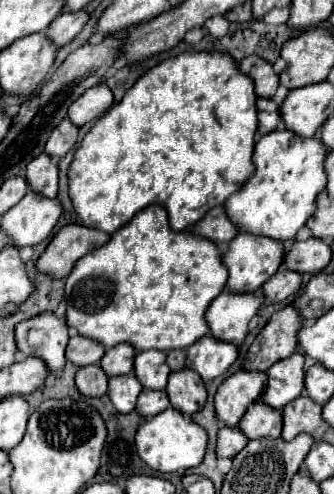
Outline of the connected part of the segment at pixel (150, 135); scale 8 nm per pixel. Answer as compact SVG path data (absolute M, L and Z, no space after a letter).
M183 52L175 58L167 58L163 62L159 62L157 66L153 66L151 70L147 70L123 96L123 100L115 106L111 106L97 122L95 126L85 134L81 146L75 152L75 158L69 166L69 198L73 202L73 208L77 212L77 216L81 218L83 226L87 228L95 228L107 234L113 234L115 230L119 230L123 224L127 224L139 210L147 208L149 204L159 204L167 210L169 214L169 226L175 232L187 230L191 228L195 222L199 222L199 218L203 218L203 214L219 204L223 204L235 190L239 190L239 186L249 178L249 174L253 172L253 164L251 164L251 154L253 154L253 146L255 146L255 132L257 132L257 110L255 110L255 92L253 92L253 82L239 74L237 64L231 62L231 58L227 58L227 54L219 54L219 52Z

